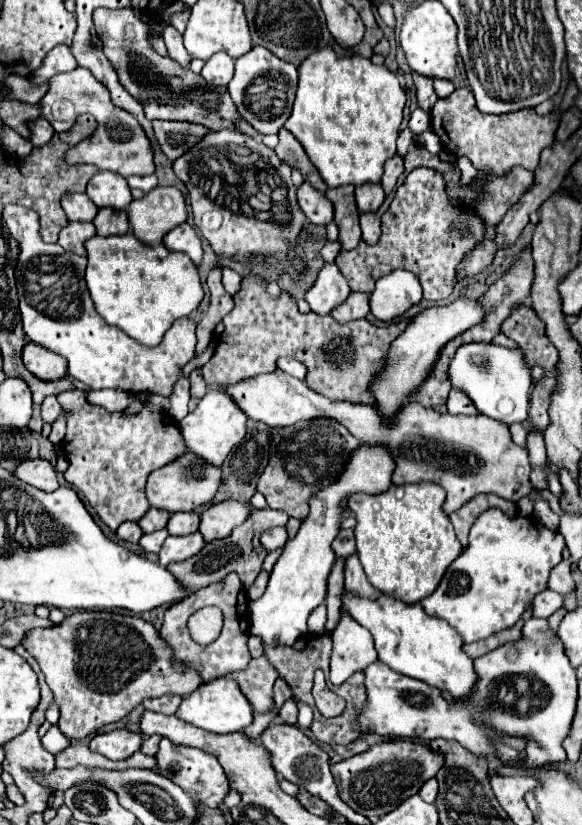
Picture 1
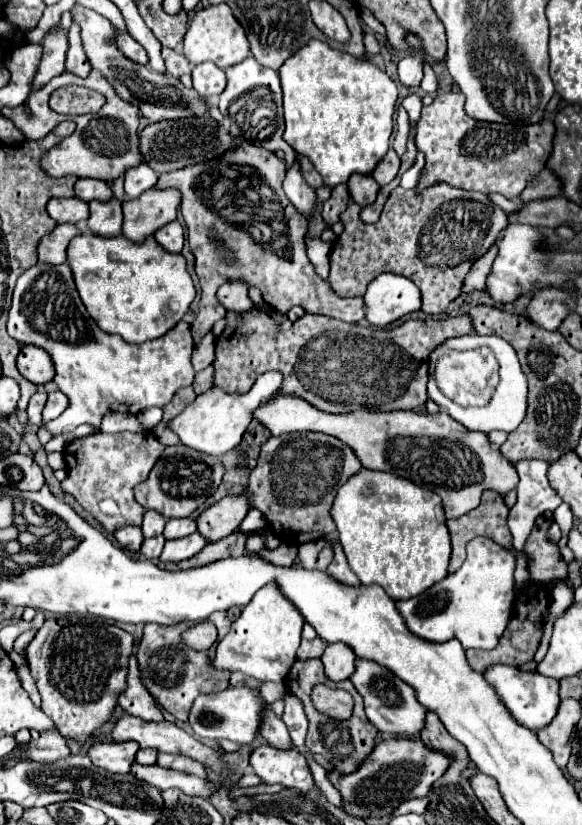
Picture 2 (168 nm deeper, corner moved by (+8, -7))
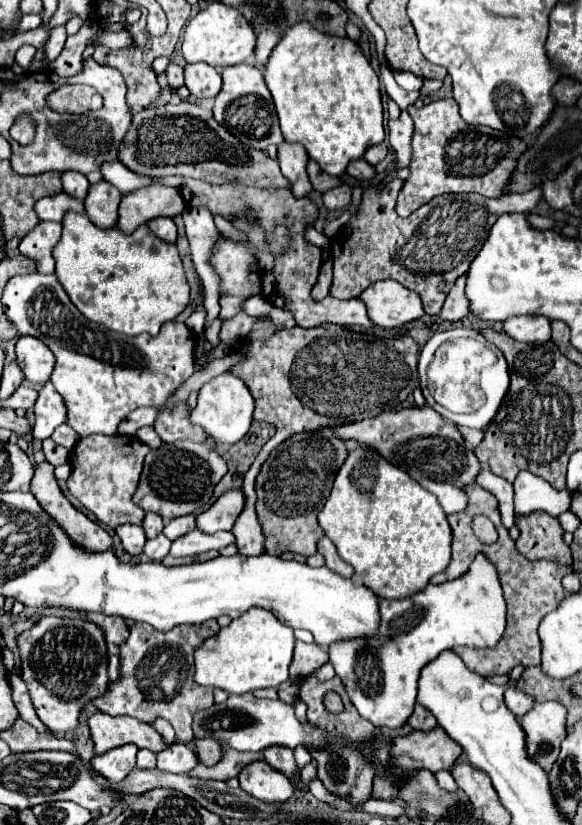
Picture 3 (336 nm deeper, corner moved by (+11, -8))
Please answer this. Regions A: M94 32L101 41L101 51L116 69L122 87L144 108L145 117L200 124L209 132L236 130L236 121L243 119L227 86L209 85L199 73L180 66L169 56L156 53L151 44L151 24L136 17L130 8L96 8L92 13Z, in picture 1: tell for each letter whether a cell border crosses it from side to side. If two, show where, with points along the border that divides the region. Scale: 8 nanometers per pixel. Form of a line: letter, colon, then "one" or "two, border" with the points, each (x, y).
A: one

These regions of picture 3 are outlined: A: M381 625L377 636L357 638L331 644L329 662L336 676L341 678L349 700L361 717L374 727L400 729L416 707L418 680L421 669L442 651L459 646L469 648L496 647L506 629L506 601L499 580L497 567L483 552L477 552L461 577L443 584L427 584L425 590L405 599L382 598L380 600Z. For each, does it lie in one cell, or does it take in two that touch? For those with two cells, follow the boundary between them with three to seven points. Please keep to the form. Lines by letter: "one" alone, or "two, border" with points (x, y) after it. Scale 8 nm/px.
A: one

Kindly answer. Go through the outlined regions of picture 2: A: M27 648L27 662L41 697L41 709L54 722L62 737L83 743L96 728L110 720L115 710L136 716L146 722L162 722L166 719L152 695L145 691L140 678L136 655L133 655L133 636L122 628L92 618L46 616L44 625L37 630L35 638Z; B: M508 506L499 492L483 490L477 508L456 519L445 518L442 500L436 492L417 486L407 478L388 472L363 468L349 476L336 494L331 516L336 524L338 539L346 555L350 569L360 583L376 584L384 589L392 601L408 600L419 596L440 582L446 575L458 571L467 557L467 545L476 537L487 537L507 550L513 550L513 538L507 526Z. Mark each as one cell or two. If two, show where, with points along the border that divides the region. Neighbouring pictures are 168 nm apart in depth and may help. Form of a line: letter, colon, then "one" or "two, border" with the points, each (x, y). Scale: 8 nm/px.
A: two, border (132, 655), (127, 659), (126, 684), (118, 695), (116, 705), (118, 709)
B: two, border (446, 518), (445, 526), (450, 538), (447, 574)

